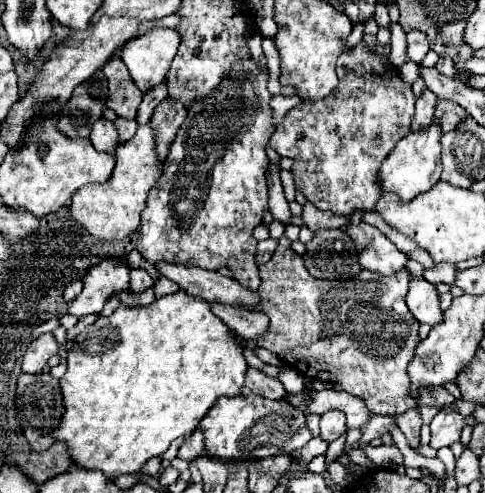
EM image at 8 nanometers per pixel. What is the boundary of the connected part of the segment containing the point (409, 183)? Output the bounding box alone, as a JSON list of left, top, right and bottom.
[381,124,441,202]

